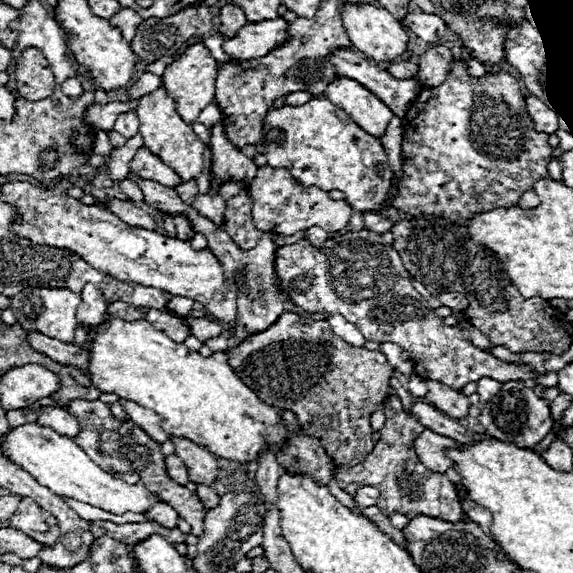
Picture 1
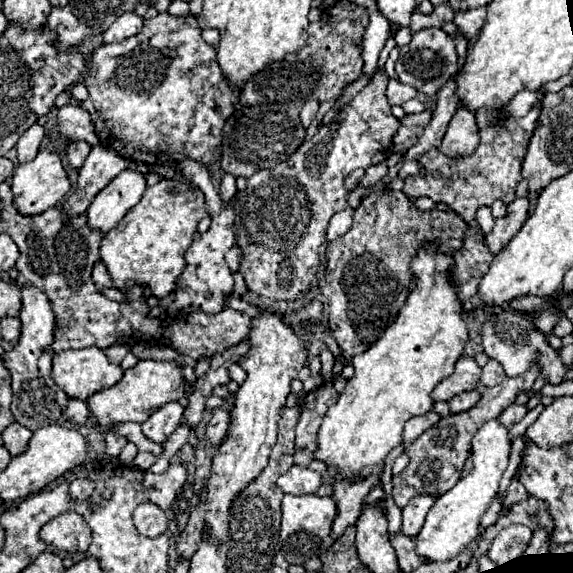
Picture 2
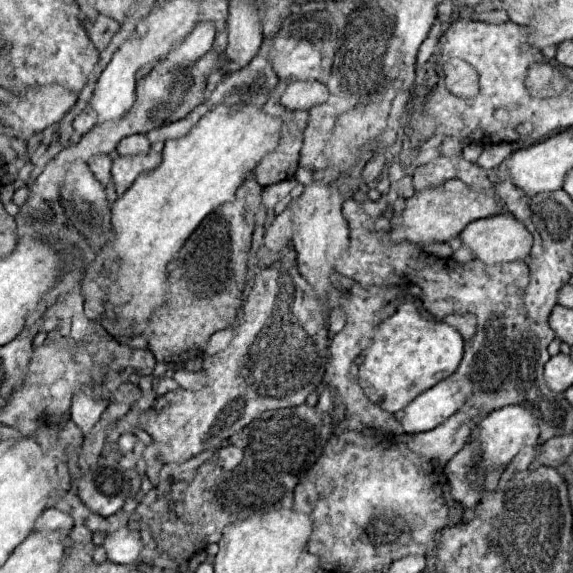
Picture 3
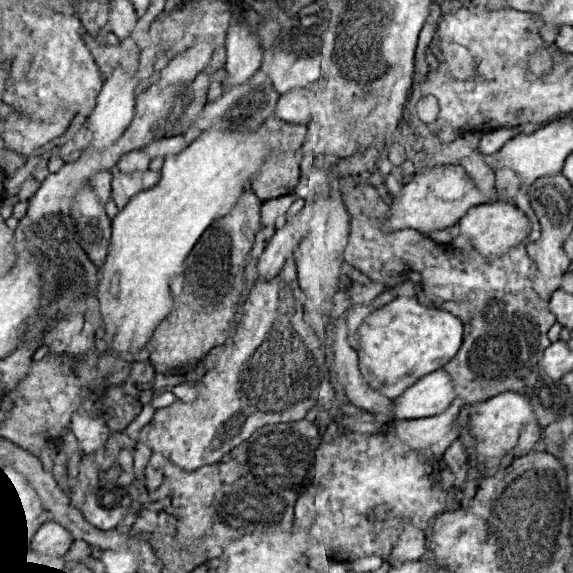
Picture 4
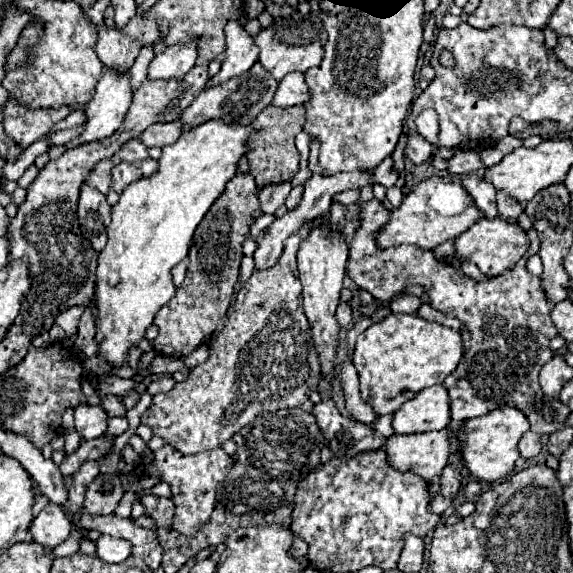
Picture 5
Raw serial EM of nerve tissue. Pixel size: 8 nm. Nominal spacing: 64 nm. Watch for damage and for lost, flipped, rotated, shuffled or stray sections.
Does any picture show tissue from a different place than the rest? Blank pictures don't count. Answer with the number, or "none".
none

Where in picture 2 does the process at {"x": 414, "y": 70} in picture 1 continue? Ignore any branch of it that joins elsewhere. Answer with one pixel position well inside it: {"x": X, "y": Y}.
{"x": 77, "y": 151}

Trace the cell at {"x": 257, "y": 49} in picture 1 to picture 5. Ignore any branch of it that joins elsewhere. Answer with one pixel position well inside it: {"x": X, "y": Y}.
{"x": 550, "y": 213}

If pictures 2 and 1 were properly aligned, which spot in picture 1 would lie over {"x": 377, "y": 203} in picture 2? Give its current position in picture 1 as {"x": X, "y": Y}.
{"x": 374, "y": 373}

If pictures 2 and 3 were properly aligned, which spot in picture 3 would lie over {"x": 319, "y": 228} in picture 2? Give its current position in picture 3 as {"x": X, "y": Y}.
{"x": 244, "y": 338}

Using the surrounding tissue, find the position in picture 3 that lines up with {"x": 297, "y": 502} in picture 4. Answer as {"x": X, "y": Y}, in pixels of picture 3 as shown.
{"x": 297, "y": 488}

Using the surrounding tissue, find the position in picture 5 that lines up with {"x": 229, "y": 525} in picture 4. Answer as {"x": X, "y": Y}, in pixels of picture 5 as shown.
{"x": 229, "y": 511}

